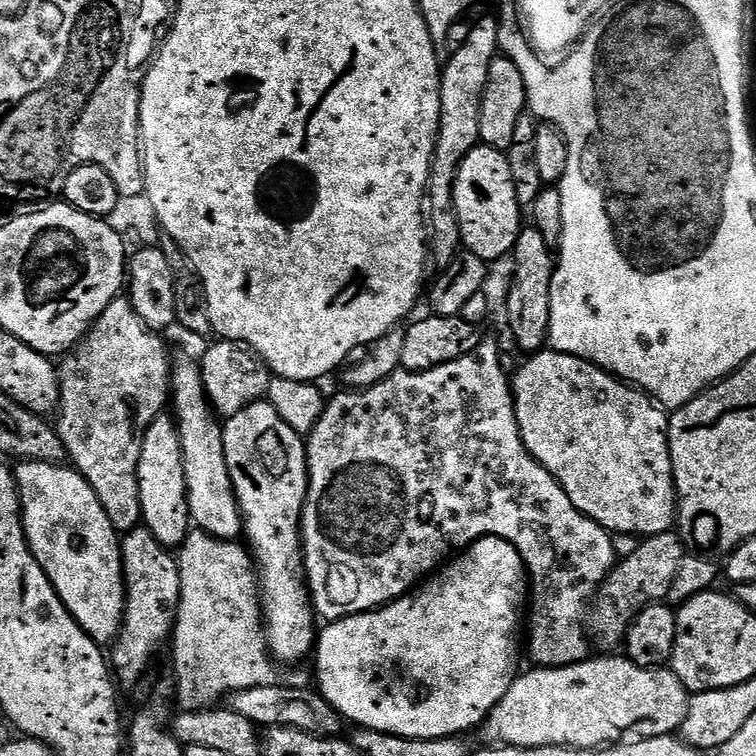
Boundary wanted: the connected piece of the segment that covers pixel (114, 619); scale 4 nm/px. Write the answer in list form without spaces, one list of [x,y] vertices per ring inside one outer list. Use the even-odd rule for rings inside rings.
[[[25,460],[15,465],[16,489],[20,492],[20,514],[24,518],[24,537],[28,539],[28,549],[42,566],[46,578],[50,578],[58,598],[62,598],[66,610],[76,619],[78,626],[82,626],[82,630],[86,630],[86,634],[95,644],[108,646],[120,635],[120,624],[124,621],[124,562],[120,558],[121,537],[118,535],[116,527],[110,522],[110,518],[106,518],[106,510],[102,510],[102,502],[98,502],[98,494],[94,494],[90,482],[86,482],[84,475],[77,472],[75,468],[71,466],[63,468],[64,466],[60,462],[48,464],[37,460]]]

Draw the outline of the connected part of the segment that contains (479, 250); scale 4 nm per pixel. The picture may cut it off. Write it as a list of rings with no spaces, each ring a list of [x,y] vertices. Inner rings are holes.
[[[477,146],[466,154],[452,187],[452,207],[460,223],[460,243],[478,258],[495,262],[509,255],[516,246],[522,227],[522,207],[515,197],[507,155],[497,148]]]

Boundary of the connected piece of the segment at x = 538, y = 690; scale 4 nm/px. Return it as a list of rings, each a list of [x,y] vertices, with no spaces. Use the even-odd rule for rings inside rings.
[[[604,654],[601,660],[589,658],[580,664],[565,668],[533,667],[533,672],[517,675],[506,690],[506,698],[494,706],[494,710],[478,729],[478,735],[488,746],[505,748],[602,748],[612,746],[621,739],[623,732],[639,724],[652,724],[657,736],[675,733],[686,718],[690,693],[684,683],[667,667],[643,668],[620,654]]]

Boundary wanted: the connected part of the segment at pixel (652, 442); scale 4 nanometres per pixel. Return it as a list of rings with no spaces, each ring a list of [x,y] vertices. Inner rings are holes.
[[[541,350],[529,355],[525,360],[528,361],[517,370],[516,376],[514,372],[510,380],[522,442],[528,453],[559,482],[562,490],[566,490],[566,494],[575,508],[582,515],[590,517],[596,524],[601,524],[610,534],[645,538],[673,531],[678,520],[678,513],[676,510],[676,483],[672,477],[672,459],[668,445],[669,413],[661,408],[647,392],[642,392],[639,388],[624,383],[623,380],[613,376],[610,372],[605,372],[603,368],[588,360],[555,350]]]

